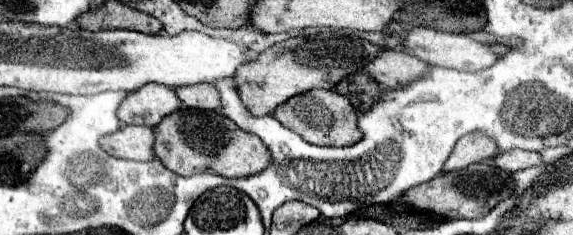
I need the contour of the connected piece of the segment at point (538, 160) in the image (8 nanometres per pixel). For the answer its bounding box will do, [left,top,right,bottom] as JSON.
[492,150,542,172]

